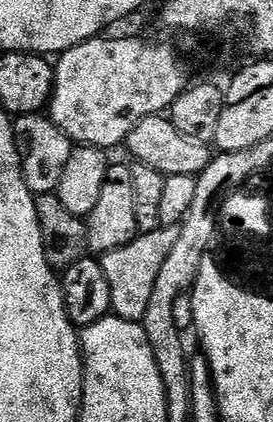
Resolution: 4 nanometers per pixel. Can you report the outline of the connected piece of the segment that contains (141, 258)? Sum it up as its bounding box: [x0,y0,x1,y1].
[102,226,178,323]

